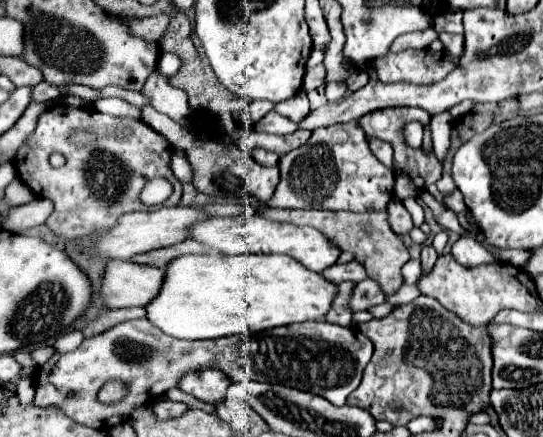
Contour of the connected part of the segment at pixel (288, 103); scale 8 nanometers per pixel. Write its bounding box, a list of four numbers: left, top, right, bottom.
[274,91,310,123]

